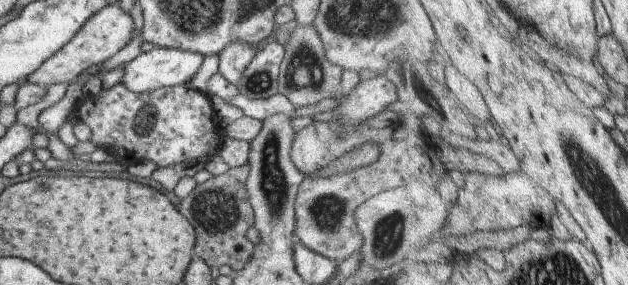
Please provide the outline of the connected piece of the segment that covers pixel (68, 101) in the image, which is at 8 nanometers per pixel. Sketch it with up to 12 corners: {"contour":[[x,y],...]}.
{"contour":[[72,81],[64,96],[37,122],[52,135],[75,109],[84,82]]}

